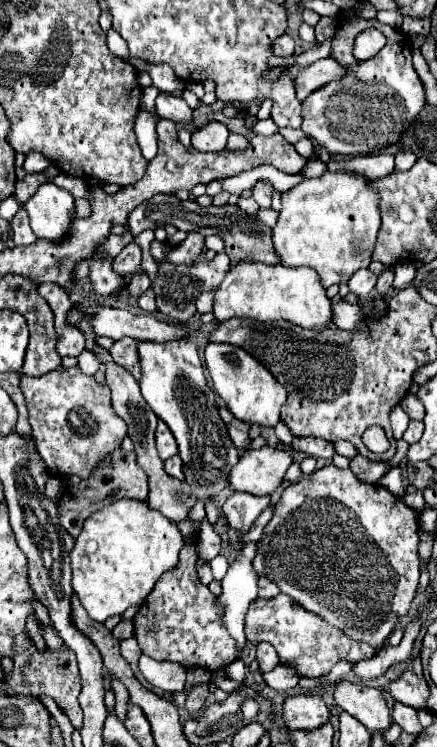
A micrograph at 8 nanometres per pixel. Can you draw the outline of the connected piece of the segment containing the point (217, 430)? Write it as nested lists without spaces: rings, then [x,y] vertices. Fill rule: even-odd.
[[[170,340],[170,344],[138,342],[140,356],[140,388],[154,414],[172,430],[180,458],[184,460],[184,476],[198,500],[216,496],[228,486],[228,472],[238,462],[240,452],[234,448],[226,424],[216,406],[216,394],[206,382],[196,344],[192,340]]]

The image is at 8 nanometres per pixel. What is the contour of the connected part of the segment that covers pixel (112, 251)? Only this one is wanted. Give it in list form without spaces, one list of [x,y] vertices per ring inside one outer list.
[[[126,230],[124,234],[120,234],[120,236],[114,236],[114,234],[110,234],[108,238],[106,238],[106,242],[102,244],[102,248],[106,250],[106,254],[108,256],[118,256],[120,254],[120,250],[126,246],[126,244],[130,244],[134,240],[134,236],[132,236],[132,232],[130,230]]]

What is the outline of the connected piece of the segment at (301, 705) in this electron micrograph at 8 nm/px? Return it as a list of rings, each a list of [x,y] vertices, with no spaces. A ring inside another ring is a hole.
[[[296,694],[284,700],[282,718],[290,730],[312,730],[328,722],[328,708],[318,694]]]

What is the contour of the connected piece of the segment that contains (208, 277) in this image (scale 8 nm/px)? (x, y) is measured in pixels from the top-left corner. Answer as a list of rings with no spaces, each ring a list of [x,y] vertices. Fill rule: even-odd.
[[[158,240],[152,242],[152,256],[158,264],[158,278],[152,282],[152,290],[156,294],[156,310],[166,316],[168,320],[178,320],[180,324],[186,324],[196,314],[196,298],[208,290],[218,288],[222,278],[226,276],[230,268],[230,260],[224,252],[216,254],[214,260],[198,260],[190,266],[170,266],[166,262],[166,246]]]

